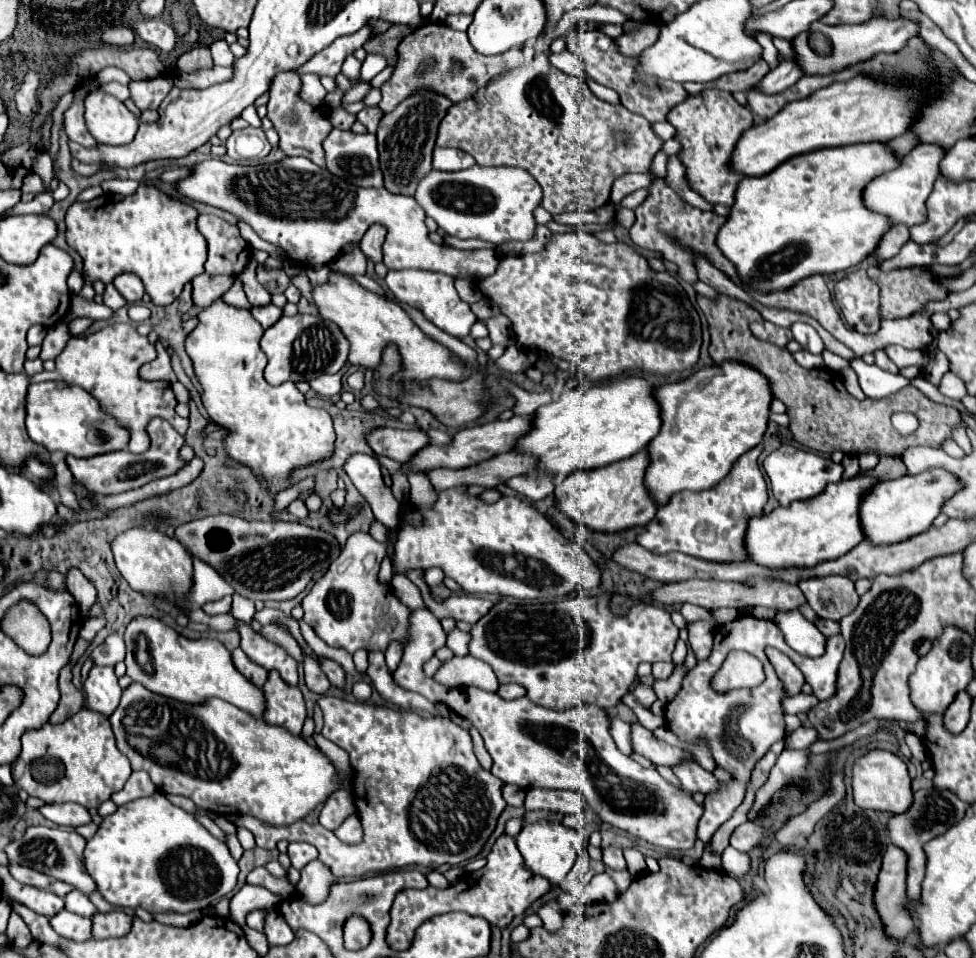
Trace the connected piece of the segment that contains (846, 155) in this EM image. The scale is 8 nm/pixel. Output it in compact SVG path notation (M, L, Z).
M859 143L803 153L783 161L777 169L763 177L745 177L735 191L735 203L731 205L731 213L719 229L715 243L735 265L741 285L757 293L787 291L811 275L845 271L861 263L889 229L887 217L865 209L861 191L867 181L879 173L895 169L897 163L899 159L883 143Z

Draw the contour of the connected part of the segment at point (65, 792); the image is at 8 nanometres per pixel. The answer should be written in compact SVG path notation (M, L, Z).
M87 707L61 725L45 723L39 729L25 731L21 743L23 751L11 767L15 785L45 803L73 801L85 809L99 807L131 775L129 759L117 749L109 717Z

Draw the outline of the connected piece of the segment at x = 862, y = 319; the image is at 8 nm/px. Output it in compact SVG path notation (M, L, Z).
M857 269L835 285L835 305L845 323L861 333L879 329L879 287L867 277L865 269Z

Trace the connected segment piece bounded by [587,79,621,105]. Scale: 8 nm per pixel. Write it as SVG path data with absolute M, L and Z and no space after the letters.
M587 79L587 83L589 83L591 91L593 91L599 99L603 99L603 101L607 101L607 103L611 103L611 105L619 105L619 103L621 103L621 101L619 101L619 95L617 95L613 89L603 87L603 85L599 85L599 83L591 81L591 79Z

